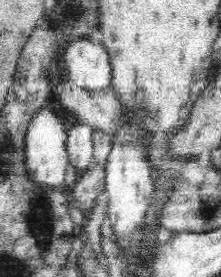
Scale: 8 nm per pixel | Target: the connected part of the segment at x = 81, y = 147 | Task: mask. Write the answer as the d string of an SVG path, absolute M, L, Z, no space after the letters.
M77 122L66 131L66 153L71 165L81 173L93 162L95 128L87 122Z

